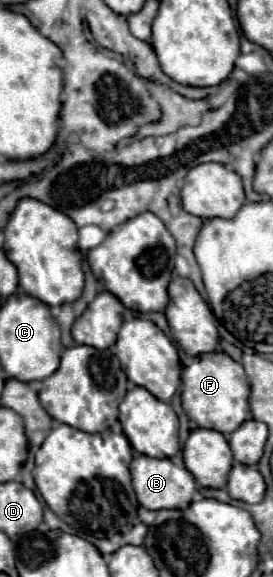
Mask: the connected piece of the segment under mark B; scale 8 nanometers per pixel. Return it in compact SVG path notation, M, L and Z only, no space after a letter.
M180 450L172 458L150 458L146 454L136 456L130 464L130 474L132 474L132 486L136 492L139 505L148 510L164 510L164 508L176 508L184 510L192 502L192 494L196 490L194 476L186 470L182 452Z

